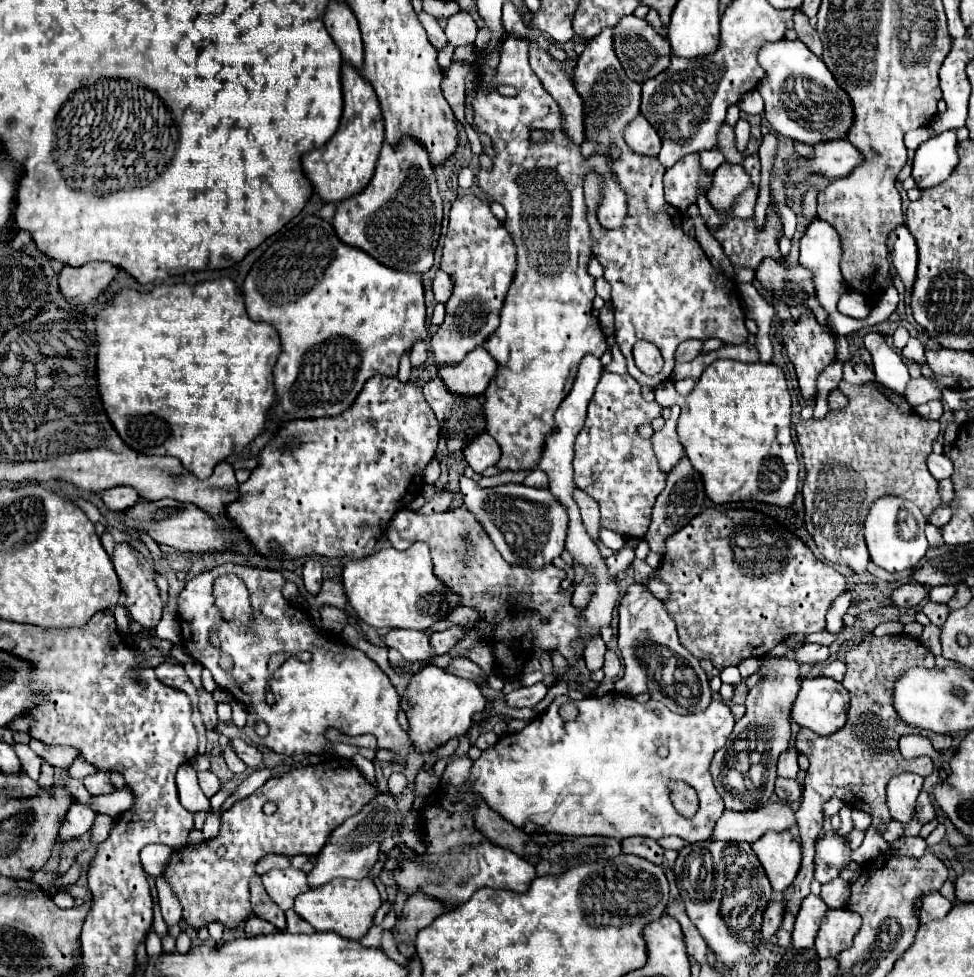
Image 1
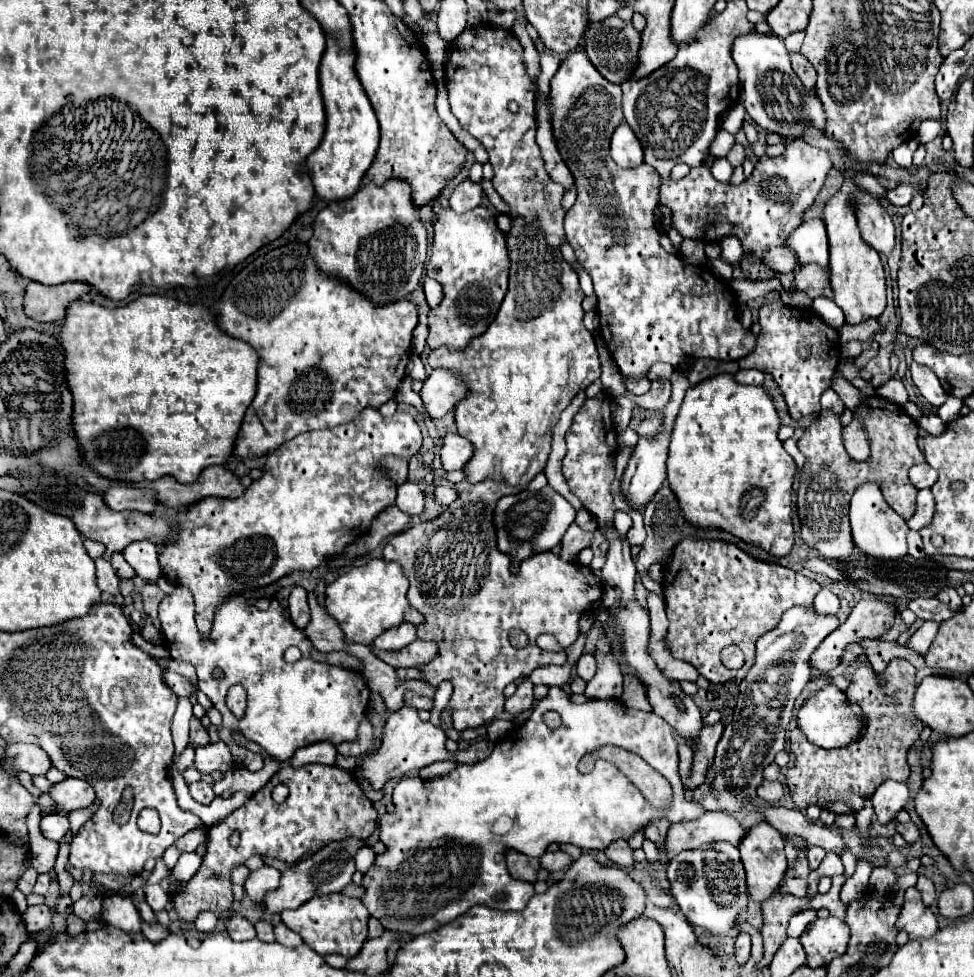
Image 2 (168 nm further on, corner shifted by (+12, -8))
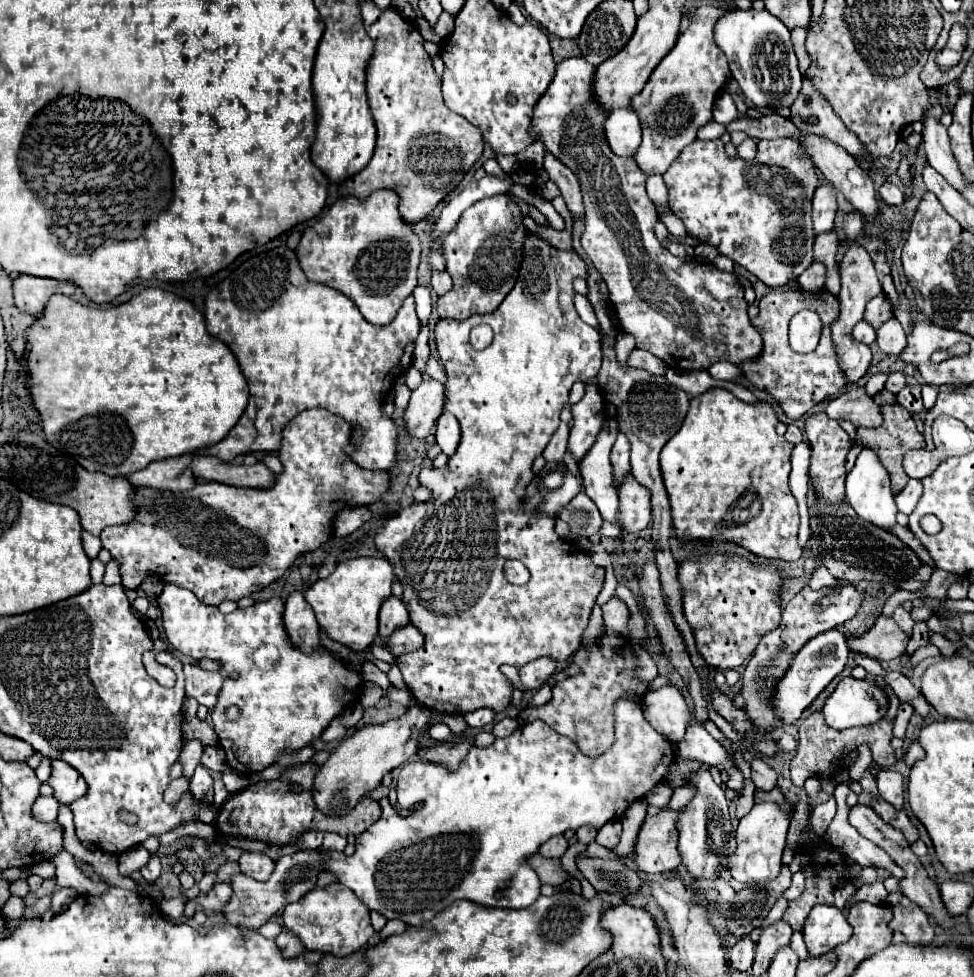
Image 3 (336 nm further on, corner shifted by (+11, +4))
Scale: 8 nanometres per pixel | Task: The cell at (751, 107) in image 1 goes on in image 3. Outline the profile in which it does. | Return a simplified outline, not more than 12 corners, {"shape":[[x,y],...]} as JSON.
{"shape":[[728,92],[716,96],[712,118],[728,124],[738,110]]}

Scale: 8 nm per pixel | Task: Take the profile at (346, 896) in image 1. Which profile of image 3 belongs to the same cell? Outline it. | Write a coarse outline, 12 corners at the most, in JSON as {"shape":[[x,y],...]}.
{"shape":[[338,882],[284,908],[306,950],[338,958],[374,938],[370,910]]}

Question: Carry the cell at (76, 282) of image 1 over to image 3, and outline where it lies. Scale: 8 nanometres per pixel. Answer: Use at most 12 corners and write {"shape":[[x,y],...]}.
{"shape":[[24,274],[12,282],[14,304],[40,316],[52,294],[72,296],[76,286]]}

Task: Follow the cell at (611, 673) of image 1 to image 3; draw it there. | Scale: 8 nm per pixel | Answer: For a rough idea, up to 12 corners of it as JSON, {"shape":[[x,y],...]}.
{"shape":[[612,598],[602,606],[604,624],[628,638],[626,604]]}

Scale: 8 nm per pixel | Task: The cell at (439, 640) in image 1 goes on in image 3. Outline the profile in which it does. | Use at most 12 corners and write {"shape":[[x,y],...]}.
{"shape":[[412,624],[390,636],[388,650],[394,656],[418,650],[424,636]]}

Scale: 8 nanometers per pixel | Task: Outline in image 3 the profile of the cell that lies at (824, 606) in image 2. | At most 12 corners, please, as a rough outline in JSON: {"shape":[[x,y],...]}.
{"shape":[[816,566],[808,580],[812,590],[836,586],[836,578],[826,566]]}

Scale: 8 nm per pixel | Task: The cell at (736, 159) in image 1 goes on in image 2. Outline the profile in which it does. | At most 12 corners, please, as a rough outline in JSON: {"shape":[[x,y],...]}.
{"shape":[[735,145],[727,155],[733,168],[746,158],[745,148]]}

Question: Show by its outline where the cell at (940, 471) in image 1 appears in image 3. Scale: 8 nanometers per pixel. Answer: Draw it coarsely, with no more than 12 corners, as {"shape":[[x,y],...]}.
{"shape":[[928,450],[904,454],[904,470],[910,478],[926,478],[938,466]]}

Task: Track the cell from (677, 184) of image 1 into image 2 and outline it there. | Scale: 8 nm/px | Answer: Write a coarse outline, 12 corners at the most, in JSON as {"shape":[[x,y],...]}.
{"shape":[[789,140],[739,186],[705,164],[665,178],[659,204],[685,238],[735,234],[775,272],[831,168]]}

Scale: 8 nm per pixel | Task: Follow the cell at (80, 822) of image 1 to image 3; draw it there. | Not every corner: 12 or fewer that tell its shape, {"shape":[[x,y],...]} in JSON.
{"shape":[[38,796],[32,814],[42,822],[56,820],[58,800]]}

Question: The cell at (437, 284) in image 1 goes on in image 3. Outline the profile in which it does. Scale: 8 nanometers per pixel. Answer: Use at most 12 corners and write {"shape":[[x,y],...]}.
{"shape":[[448,272],[432,274],[432,288],[444,296],[452,288]]}

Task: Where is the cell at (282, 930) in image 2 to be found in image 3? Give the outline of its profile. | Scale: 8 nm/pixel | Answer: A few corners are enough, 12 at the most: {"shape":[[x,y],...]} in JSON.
{"shape":[[286,930],[276,946],[288,960],[304,954],[300,938]]}

